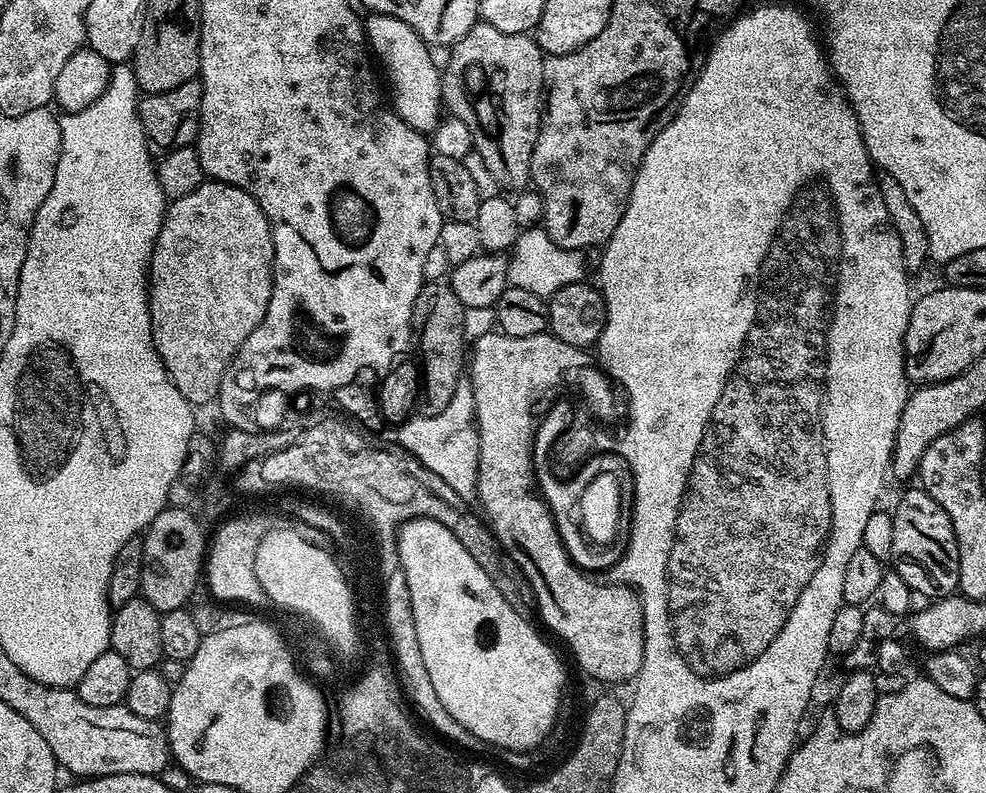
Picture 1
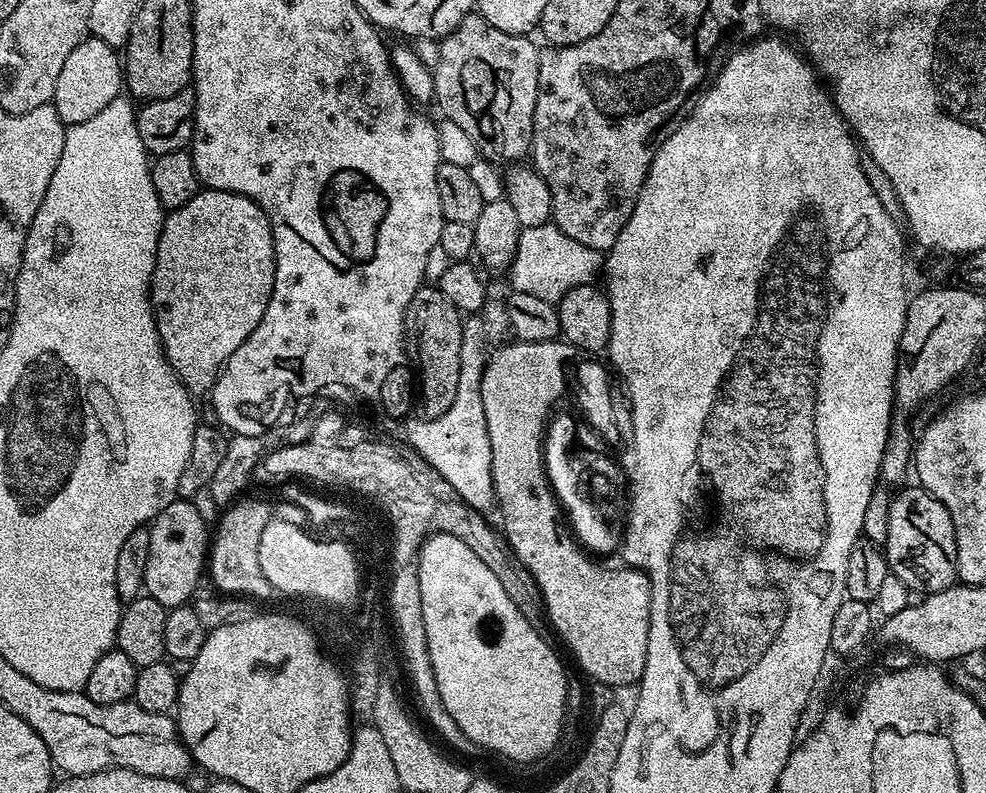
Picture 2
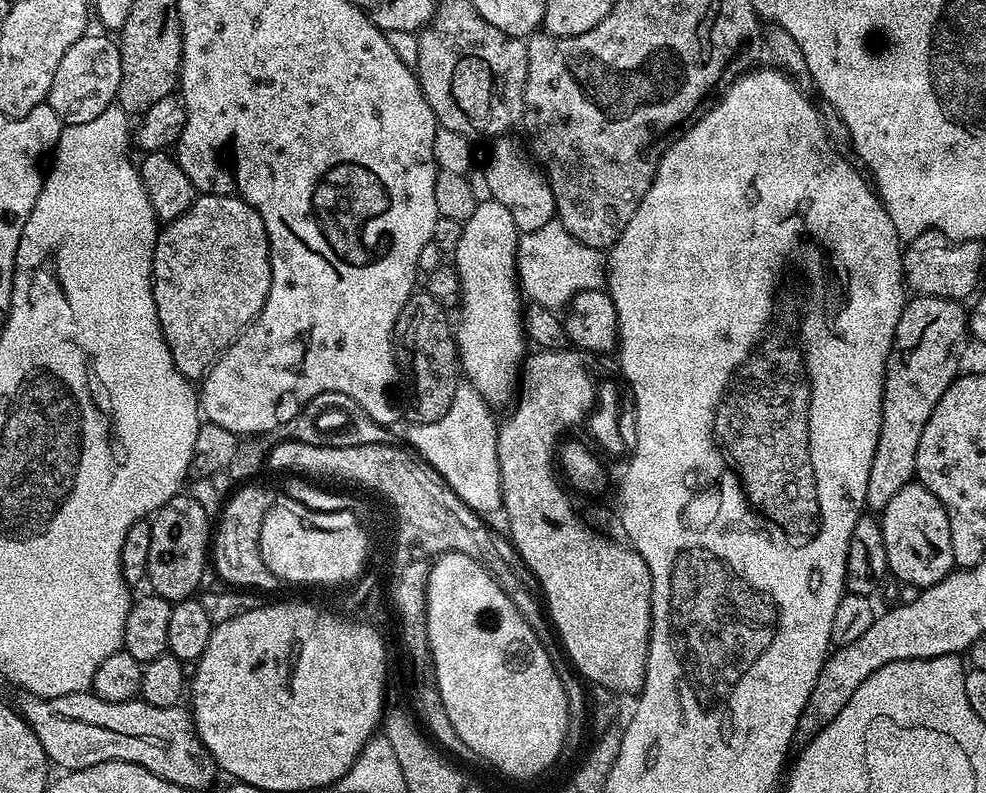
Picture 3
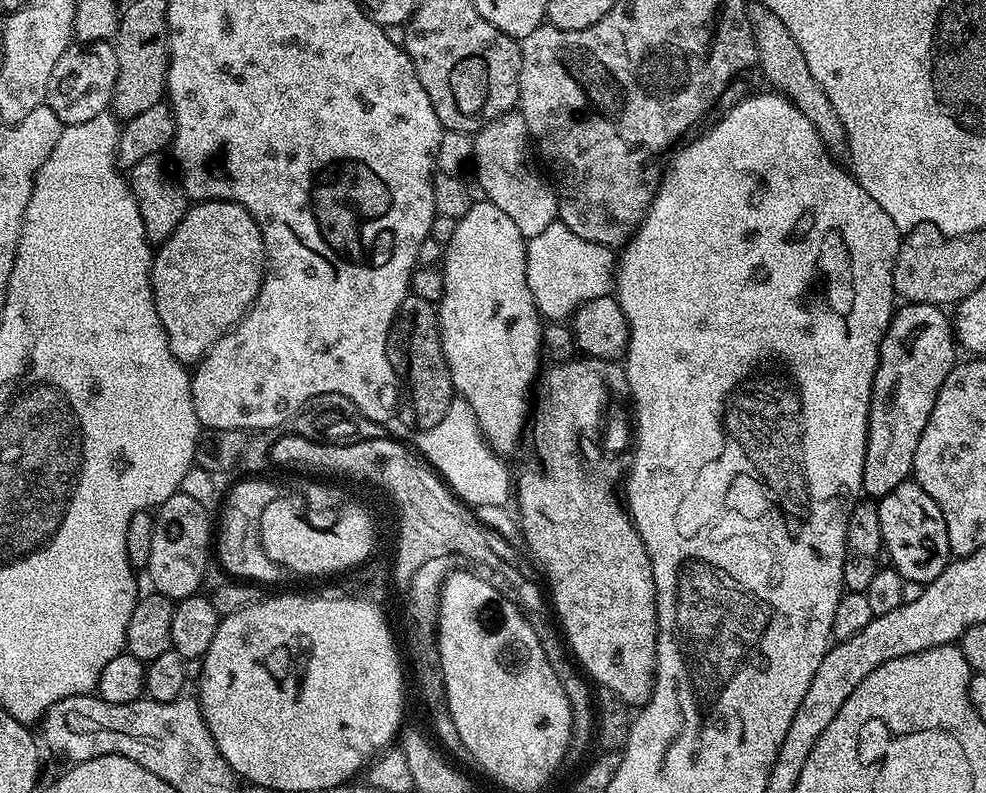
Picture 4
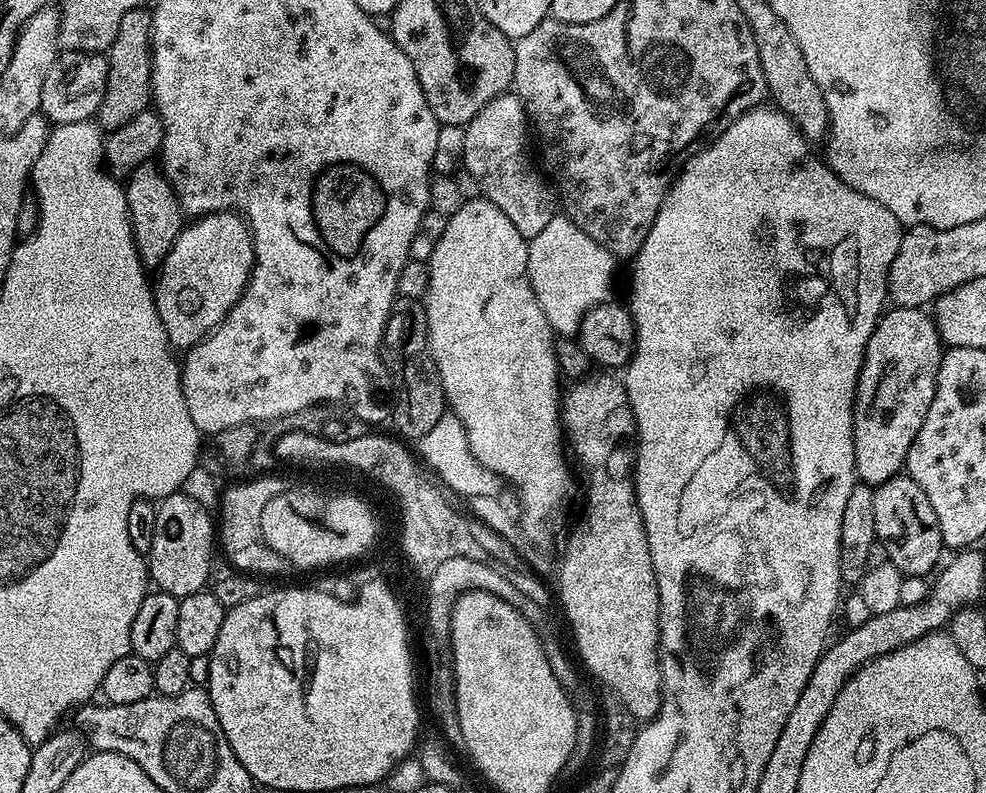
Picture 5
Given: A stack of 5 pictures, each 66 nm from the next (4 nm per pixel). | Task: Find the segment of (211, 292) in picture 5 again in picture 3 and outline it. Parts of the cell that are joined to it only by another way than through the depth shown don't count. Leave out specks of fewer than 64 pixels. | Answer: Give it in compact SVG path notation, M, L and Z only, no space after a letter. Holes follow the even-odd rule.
M197 195L181 216L159 229L152 263L152 293L158 322L170 346L174 366L190 381L199 381L212 364L256 319L270 294L270 250L266 226L254 206L239 196Z

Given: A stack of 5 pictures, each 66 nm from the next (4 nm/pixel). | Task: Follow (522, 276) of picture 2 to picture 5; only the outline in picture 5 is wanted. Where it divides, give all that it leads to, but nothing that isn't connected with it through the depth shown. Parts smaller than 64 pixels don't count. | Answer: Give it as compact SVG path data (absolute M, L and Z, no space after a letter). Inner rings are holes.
M552 216L549 225L528 243L528 277L535 297L555 335L570 338L580 331L581 322L594 305L613 296L614 272L618 264L612 252L596 243L568 216Z

